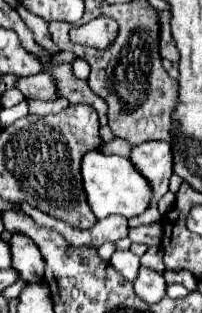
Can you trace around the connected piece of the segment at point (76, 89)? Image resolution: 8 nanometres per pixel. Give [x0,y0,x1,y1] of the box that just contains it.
[48,63,108,125]

